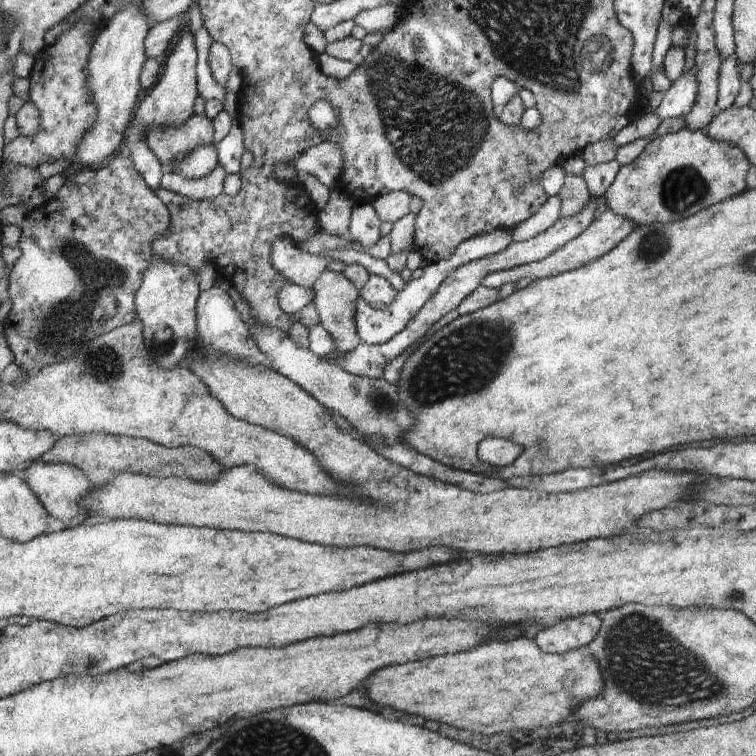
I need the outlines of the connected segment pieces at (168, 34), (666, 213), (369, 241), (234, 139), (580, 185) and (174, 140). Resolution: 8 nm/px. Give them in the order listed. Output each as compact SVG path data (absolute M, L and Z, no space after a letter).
M178 14L170 20L164 22L153 23L152 28L148 30L145 42L146 58L158 58L165 56L168 47L172 44L174 36L178 36L183 28L187 28L188 15Z
M683 128L657 136L632 164L619 167L604 198L608 209L633 222L635 227L676 222L742 194L750 168L752 164L738 146L716 142L700 128Z
M354 205L351 210L348 234L351 239L356 240L366 248L372 248L381 238L381 223L372 205Z
M236 118L232 119L232 128L228 136L219 142L216 147L218 164L224 168L226 174L239 173L241 170L241 156L246 151L243 143L243 132Z
M565 172L564 184L560 192L557 194L560 197L560 218L572 218L578 212L582 212L582 208L590 202L591 196L586 182L581 176L574 176Z
M192 115L182 126L152 126L146 136L146 144L154 152L160 164L169 171L174 160L188 156L194 148L204 144L214 145L214 130L206 115Z

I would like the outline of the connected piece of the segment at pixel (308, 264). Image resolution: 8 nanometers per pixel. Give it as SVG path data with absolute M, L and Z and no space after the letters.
M282 236L276 238L270 246L270 260L272 266L278 270L284 278L288 278L298 286L304 286L308 290L313 290L314 282L318 276L326 270L330 264L330 258L313 255L303 248L298 248L294 240Z

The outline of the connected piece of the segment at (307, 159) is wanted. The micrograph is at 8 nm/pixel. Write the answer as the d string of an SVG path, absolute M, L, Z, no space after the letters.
M322 142L302 152L294 160L296 171L304 171L315 176L330 190L336 189L342 176L342 152L334 142Z

